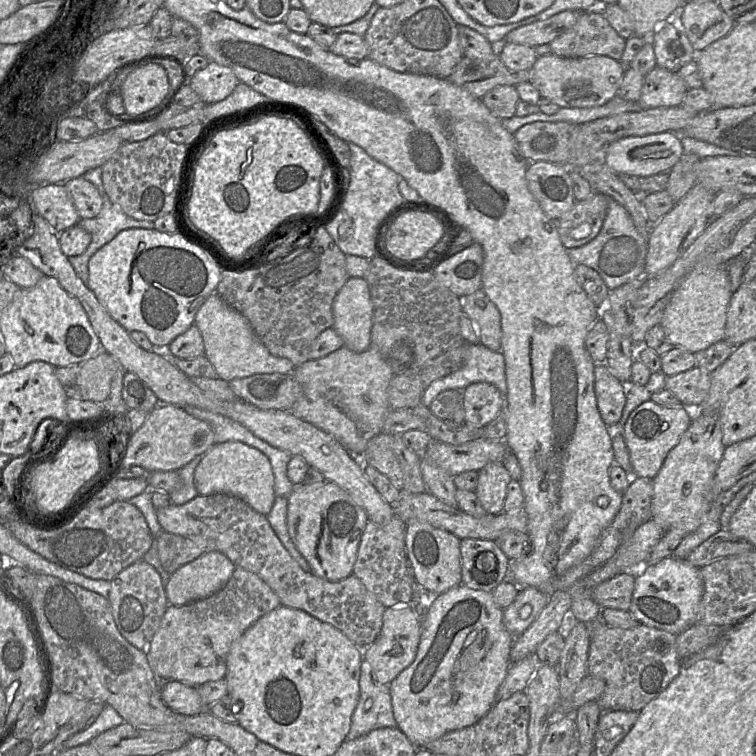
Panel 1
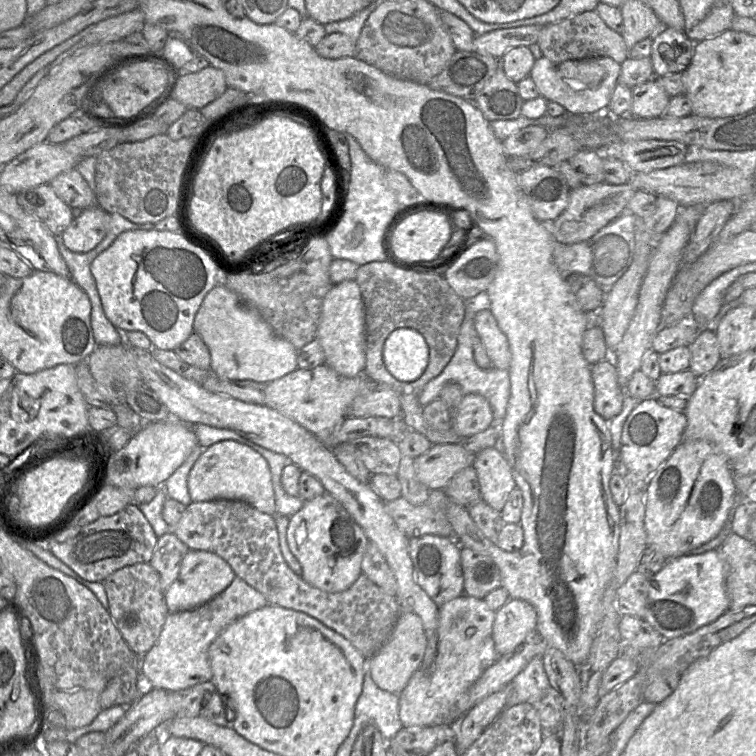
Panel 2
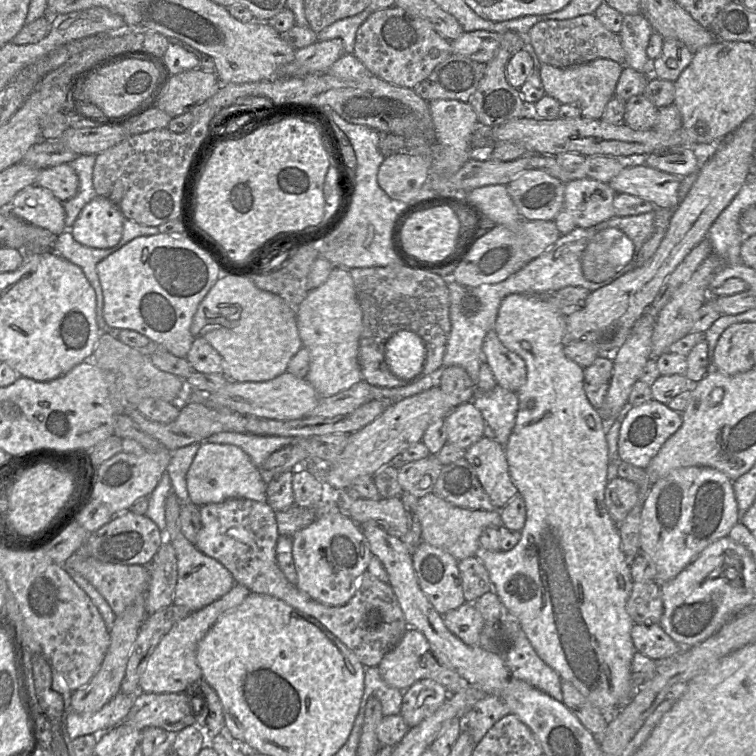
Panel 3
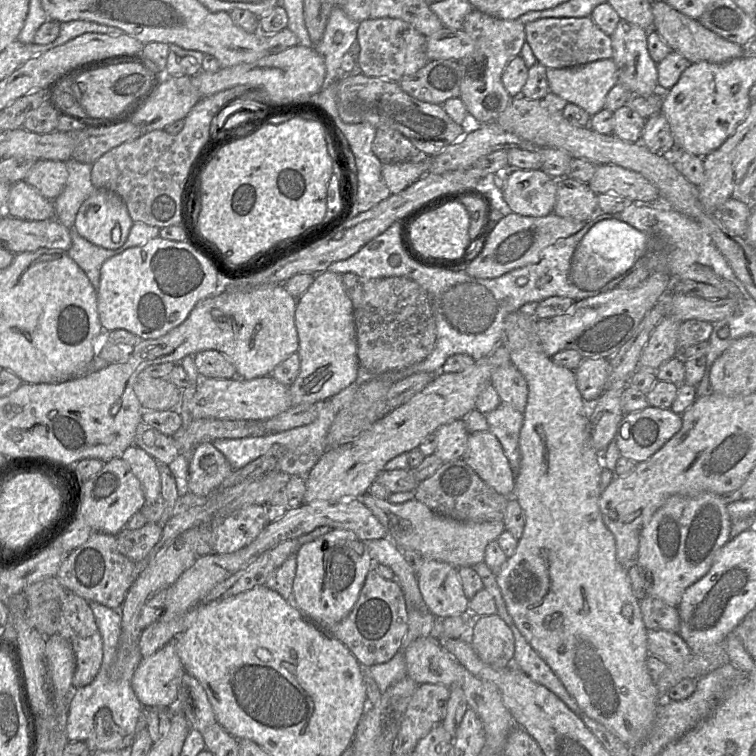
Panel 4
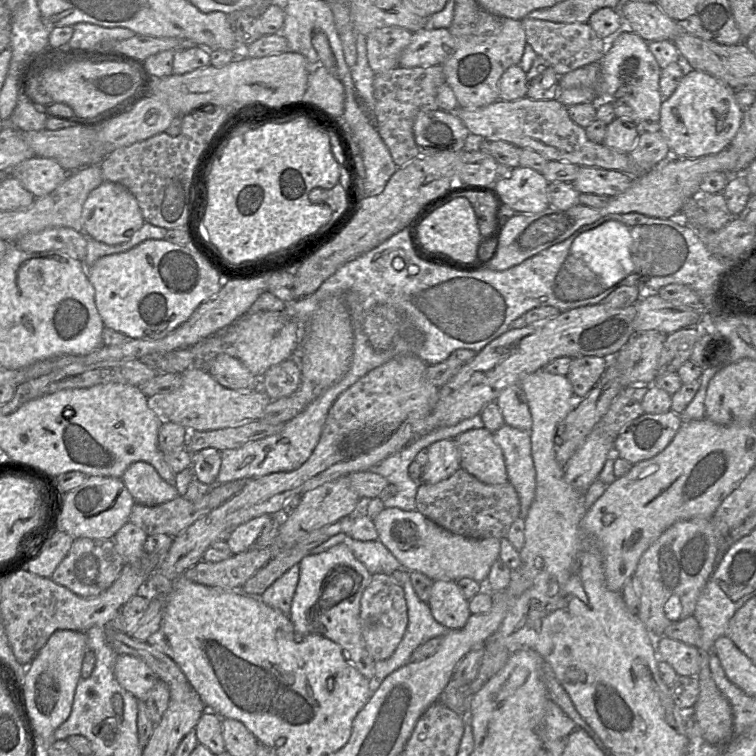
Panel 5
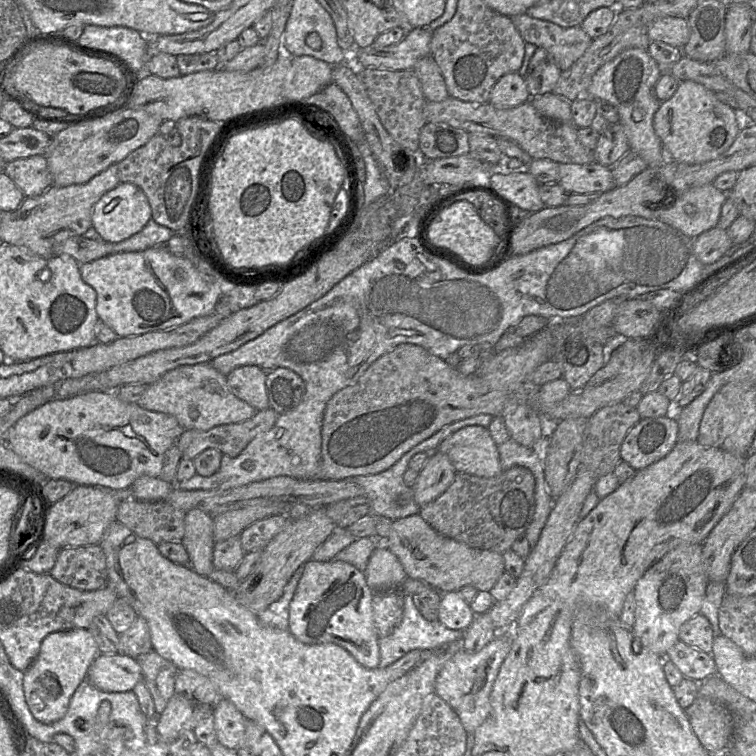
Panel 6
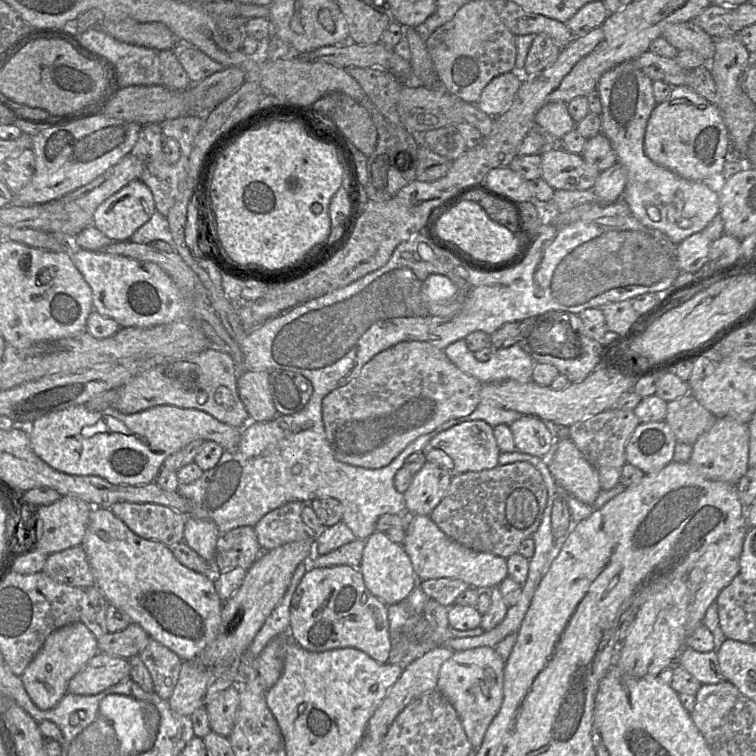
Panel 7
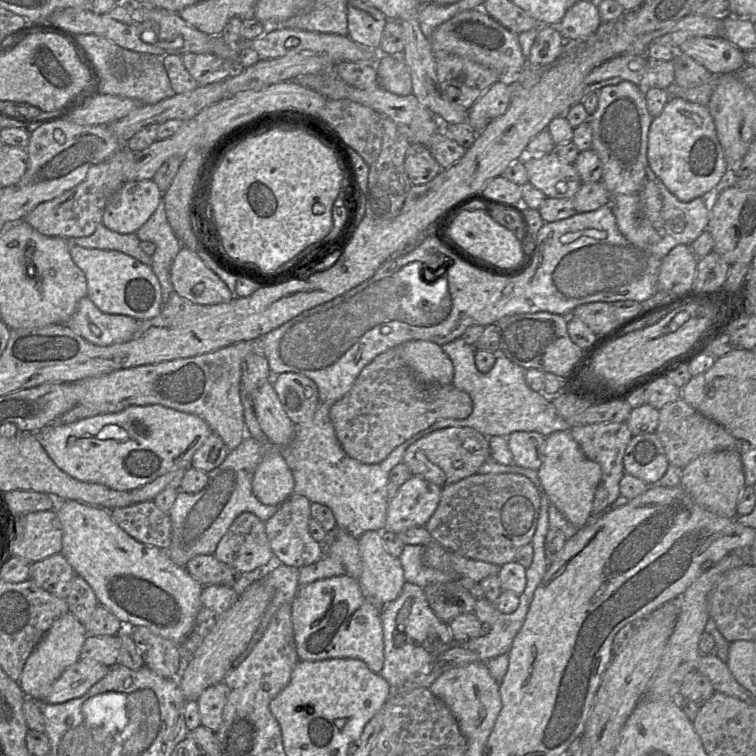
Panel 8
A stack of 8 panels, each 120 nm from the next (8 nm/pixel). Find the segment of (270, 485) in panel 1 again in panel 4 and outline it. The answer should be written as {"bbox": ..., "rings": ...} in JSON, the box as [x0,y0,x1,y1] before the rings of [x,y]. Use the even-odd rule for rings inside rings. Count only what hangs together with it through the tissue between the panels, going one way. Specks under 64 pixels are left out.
{"bbox":[188,442,233,495],"rings":[[[212,442],[199,444],[190,454],[188,488],[195,495],[215,492],[233,469]]]}

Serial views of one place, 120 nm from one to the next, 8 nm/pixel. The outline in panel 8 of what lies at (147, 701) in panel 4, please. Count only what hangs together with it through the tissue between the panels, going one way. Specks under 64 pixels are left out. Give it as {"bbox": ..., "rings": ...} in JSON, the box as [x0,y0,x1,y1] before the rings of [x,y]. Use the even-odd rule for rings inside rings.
{"bbox":[36,659,110,704],"rings":[[[80,659],[78,662],[67,668],[62,675],[56,680],[56,682],[53,684],[52,689],[50,693],[46,696],[44,700],[36,700],[36,701],[46,701],[50,704],[59,704],[66,701],[69,701],[71,699],[82,697],[84,694],[86,694],[89,689],[96,684],[98,681],[100,681],[110,670],[109,666],[106,666],[104,664],[101,664],[95,660],[91,659]]]}

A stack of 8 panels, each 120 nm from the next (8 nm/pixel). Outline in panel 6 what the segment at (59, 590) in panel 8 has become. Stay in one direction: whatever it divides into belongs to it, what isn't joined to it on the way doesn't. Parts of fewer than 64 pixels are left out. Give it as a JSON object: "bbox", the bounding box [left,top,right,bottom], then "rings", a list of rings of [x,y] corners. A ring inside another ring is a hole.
{"bbox":[50,544,108,590],"rings":[[[100,544],[63,548],[50,575],[79,590],[101,589],[108,583],[105,553]]]}

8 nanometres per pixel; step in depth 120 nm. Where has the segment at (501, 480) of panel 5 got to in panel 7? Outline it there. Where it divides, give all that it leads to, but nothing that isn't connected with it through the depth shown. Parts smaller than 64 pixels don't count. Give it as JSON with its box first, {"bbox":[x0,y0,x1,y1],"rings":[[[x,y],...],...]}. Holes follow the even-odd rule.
{"bbox":[422,421,501,477],"rings":[[[469,421],[455,425],[439,433],[424,447],[422,453],[427,462],[434,462],[453,477],[473,471],[493,469],[498,466],[501,453],[493,434],[493,428],[484,421]]]}

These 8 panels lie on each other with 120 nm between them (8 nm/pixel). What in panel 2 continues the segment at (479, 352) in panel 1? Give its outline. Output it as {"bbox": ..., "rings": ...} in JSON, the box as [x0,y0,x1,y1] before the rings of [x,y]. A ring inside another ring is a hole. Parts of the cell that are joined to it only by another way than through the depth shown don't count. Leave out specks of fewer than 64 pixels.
{"bbox":[419,294,510,424],"rings":[[[479,294],[471,300],[466,300],[466,314],[460,327],[455,353],[444,370],[424,387],[419,395],[419,402],[424,408],[424,406],[439,398],[442,388],[447,383],[457,383],[460,385],[463,395],[475,393],[485,397],[491,406],[494,423],[499,424],[506,414],[510,396],[510,379],[508,371],[497,369],[493,366],[483,370],[477,366],[473,355],[473,340],[477,334],[474,326],[474,316],[479,309],[487,307],[485,300],[483,300],[484,295],[485,294]]]}

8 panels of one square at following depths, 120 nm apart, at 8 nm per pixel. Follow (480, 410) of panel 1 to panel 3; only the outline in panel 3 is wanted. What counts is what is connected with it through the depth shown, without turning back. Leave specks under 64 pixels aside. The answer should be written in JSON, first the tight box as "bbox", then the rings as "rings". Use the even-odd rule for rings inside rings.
{"bbox":[445,402,485,449],"rings":[[[473,402],[454,408],[445,418],[447,442],[468,449],[484,436],[485,420]]]}

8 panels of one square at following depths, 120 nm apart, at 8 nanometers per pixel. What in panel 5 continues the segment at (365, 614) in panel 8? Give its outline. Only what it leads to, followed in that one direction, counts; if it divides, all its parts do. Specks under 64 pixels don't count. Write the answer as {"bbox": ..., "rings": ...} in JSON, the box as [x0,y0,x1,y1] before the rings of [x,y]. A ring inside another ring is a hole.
{"bbox":[290,542,380,692],"rings":[[[345,542],[321,553],[306,555],[299,562],[299,580],[292,599],[290,619],[299,635],[319,634],[338,643],[349,661],[373,683],[374,692],[380,682],[376,680],[375,661],[366,648],[360,625],[360,600],[371,577]]]}

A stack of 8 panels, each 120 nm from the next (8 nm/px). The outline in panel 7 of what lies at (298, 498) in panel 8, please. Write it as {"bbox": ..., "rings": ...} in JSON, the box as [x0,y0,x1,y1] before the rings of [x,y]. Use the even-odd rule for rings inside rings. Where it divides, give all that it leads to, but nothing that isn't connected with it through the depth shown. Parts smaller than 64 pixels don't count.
{"bbox":[254,502,317,551],"rings":[[[289,502],[260,519],[254,529],[262,551],[272,550],[289,542],[316,539],[317,534],[302,520],[303,506],[303,502]]]}

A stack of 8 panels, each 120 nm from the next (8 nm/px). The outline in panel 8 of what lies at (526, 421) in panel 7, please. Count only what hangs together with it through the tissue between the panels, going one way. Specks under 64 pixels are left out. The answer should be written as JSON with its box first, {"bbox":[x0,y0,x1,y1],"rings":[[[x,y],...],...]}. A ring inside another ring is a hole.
{"bbox":[508,431,545,471],"rings":[[[515,431],[508,435],[514,464],[538,471],[544,461],[545,439],[538,432]]]}

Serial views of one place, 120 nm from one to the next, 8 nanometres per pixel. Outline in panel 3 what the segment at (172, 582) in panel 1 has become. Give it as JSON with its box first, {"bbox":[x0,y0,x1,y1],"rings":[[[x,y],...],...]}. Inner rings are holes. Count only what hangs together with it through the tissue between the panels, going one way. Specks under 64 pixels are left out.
{"bbox":[165,488,236,612],"rings":[[[171,488],[165,501],[165,519],[167,539],[176,551],[178,567],[178,578],[174,590],[173,604],[185,606],[194,612],[222,597],[230,591],[236,582],[225,566],[216,559],[202,553],[182,534],[179,518],[180,509],[180,500]]]}

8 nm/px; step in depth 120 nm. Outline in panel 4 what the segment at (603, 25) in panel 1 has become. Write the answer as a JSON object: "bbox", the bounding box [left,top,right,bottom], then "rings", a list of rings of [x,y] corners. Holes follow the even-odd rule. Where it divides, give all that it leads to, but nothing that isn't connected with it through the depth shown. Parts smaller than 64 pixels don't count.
{"bbox":[525,16,612,68],"rings":[[[591,16],[581,18],[543,18],[525,24],[526,41],[536,59],[546,68],[570,68],[602,59],[612,59],[611,37],[605,34]]]}

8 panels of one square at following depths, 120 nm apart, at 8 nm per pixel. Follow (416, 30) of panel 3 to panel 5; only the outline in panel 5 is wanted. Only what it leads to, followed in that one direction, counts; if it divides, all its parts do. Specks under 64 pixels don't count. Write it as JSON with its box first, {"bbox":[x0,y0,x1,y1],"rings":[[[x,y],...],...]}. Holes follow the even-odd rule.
{"bbox":[366,26,412,74],"rings":[[[388,26],[375,29],[366,36],[368,63],[375,74],[401,67],[400,57],[412,35],[402,27]]]}

